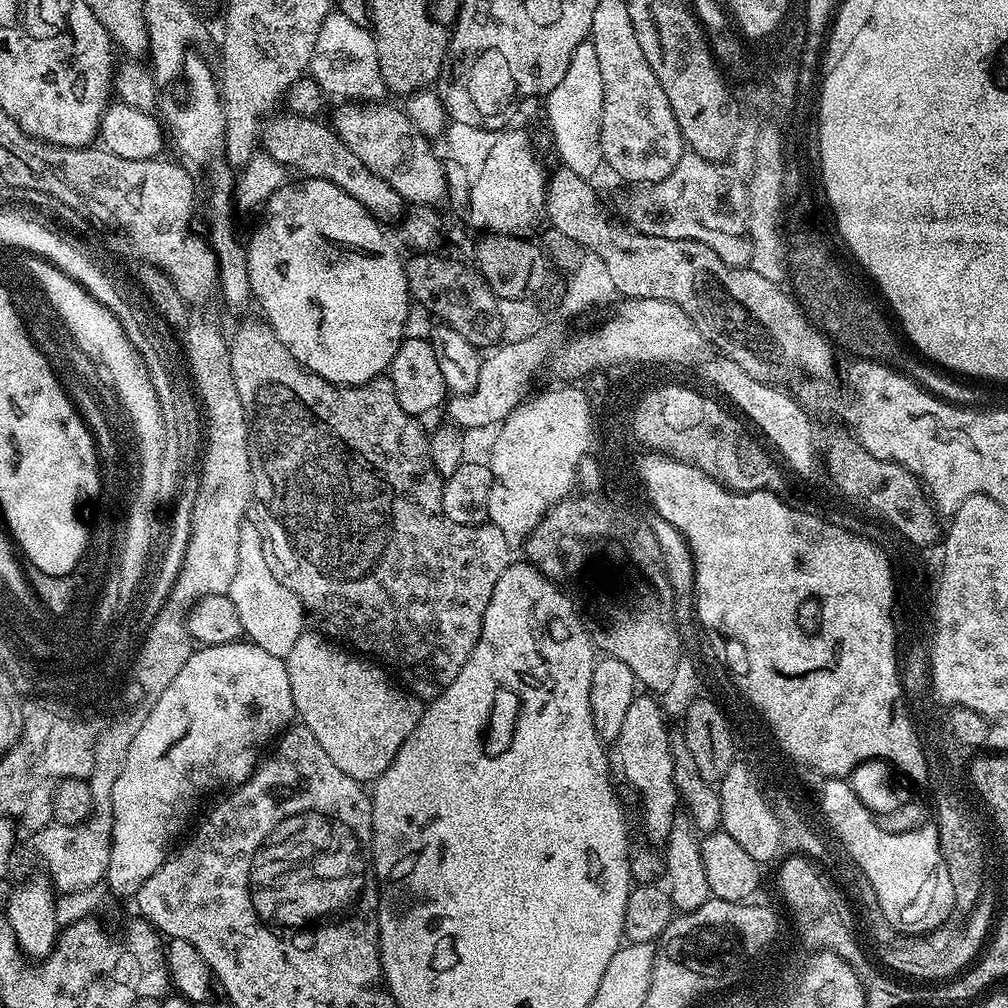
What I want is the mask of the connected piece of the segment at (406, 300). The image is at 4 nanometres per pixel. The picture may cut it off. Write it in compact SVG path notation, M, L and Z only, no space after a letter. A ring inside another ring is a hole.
M311 178L297 179L297 184L285 182L279 190L263 205L264 221L252 232L252 237L247 237L246 247L248 250L248 277L255 303L260 303L263 319L276 332L276 337L294 354L294 358L308 368L314 374L326 378L332 384L341 386L355 386L375 380L377 376L387 373L392 367L392 359L398 349L400 341L405 339L404 327L408 324L408 304L410 305L410 293L406 274L404 273L404 260L396 253L394 245L388 241L388 236L380 221L368 213L362 202L350 198L346 190L334 186L334 182L325 180L313 180Z

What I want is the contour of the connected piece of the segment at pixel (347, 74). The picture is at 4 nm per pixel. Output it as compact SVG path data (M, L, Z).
M333 10L324 19L324 25L320 27L320 33L314 46L314 54L310 65L310 76L316 80L317 85L324 94L329 97L337 96L340 102L380 102L385 99L386 89L384 79L378 66L378 50L376 49L376 37L363 24L350 22L346 14L339 10Z

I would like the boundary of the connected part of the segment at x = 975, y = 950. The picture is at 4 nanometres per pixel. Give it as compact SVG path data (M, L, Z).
M986 886L983 896L973 903L970 916L967 918L965 928L939 927L926 935L901 935L891 942L886 942L882 947L877 947L877 955L880 962L891 971L905 972L908 976L924 978L926 980L938 980L942 982L964 969L968 968L975 958L981 953L989 935L993 919L998 910L994 888Z

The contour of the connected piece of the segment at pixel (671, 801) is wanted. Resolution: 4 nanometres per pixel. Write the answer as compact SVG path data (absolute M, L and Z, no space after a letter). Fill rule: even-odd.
M637 694L632 697L630 706L626 710L626 718L622 721L620 737L614 741L614 748L620 751L620 768L624 771L623 779L633 784L640 795L639 807L644 808L644 832L649 836L651 843L656 846L663 845L668 839L672 829L673 820L677 819L676 806L681 803L674 784L674 762L671 756L670 727L664 721L664 712L655 695Z

